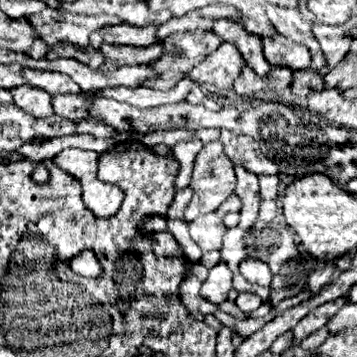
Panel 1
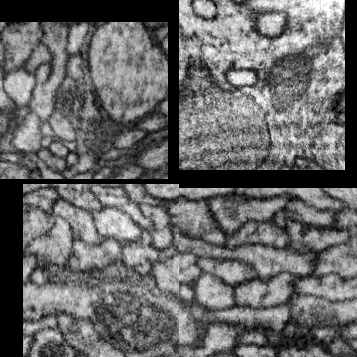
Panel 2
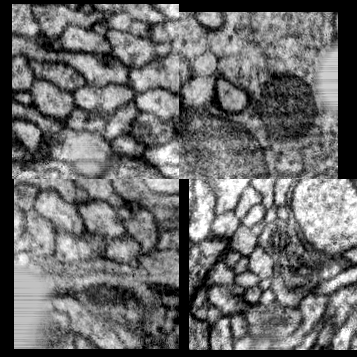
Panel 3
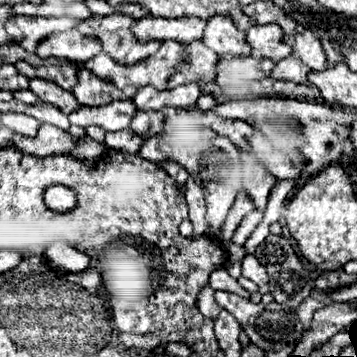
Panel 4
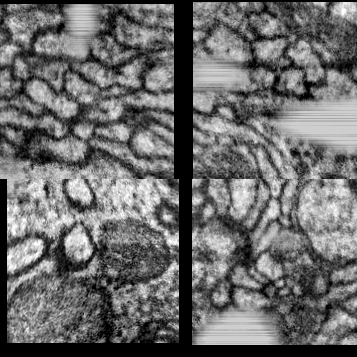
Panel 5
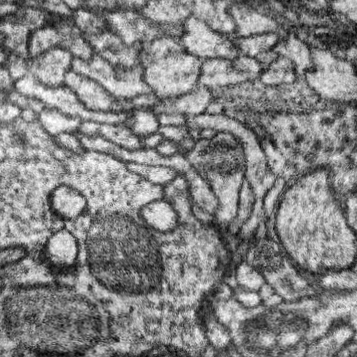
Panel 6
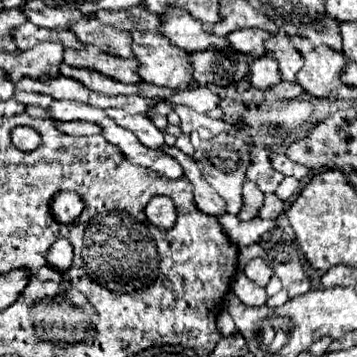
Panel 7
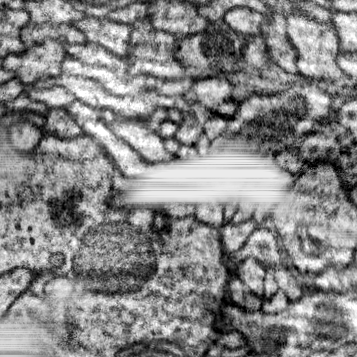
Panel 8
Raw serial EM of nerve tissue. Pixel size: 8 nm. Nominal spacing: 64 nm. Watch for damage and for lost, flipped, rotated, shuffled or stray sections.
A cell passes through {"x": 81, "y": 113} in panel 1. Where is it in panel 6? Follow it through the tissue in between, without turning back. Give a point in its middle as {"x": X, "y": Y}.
{"x": 93, "y": 98}

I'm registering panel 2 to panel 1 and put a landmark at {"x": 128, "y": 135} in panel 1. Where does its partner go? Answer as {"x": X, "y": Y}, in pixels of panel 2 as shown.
{"x": 305, "y": 333}

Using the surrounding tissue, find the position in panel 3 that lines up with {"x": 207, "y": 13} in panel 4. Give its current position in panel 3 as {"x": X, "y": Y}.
{"x": 35, "y": 181}

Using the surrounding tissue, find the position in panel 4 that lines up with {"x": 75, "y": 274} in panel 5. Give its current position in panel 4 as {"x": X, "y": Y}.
{"x": 63, "y": 279}

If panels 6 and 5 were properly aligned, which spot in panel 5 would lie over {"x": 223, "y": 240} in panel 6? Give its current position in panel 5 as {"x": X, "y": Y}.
{"x": 243, "y": 232}

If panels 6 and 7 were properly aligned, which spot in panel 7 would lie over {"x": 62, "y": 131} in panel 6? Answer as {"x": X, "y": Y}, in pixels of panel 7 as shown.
{"x": 68, "y": 125}

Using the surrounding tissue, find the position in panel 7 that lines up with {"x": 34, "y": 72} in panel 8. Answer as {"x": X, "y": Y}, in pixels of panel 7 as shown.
{"x": 26, "y": 73}

